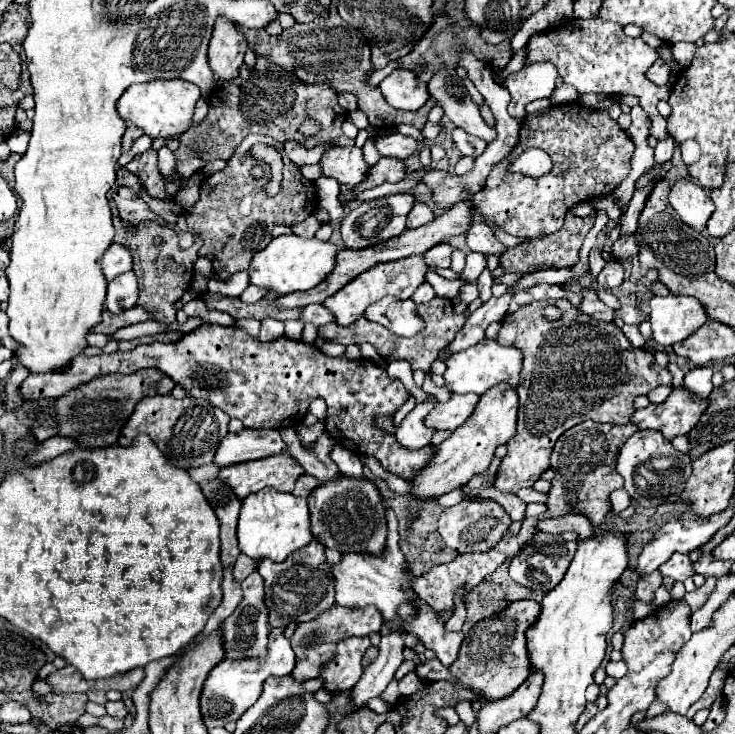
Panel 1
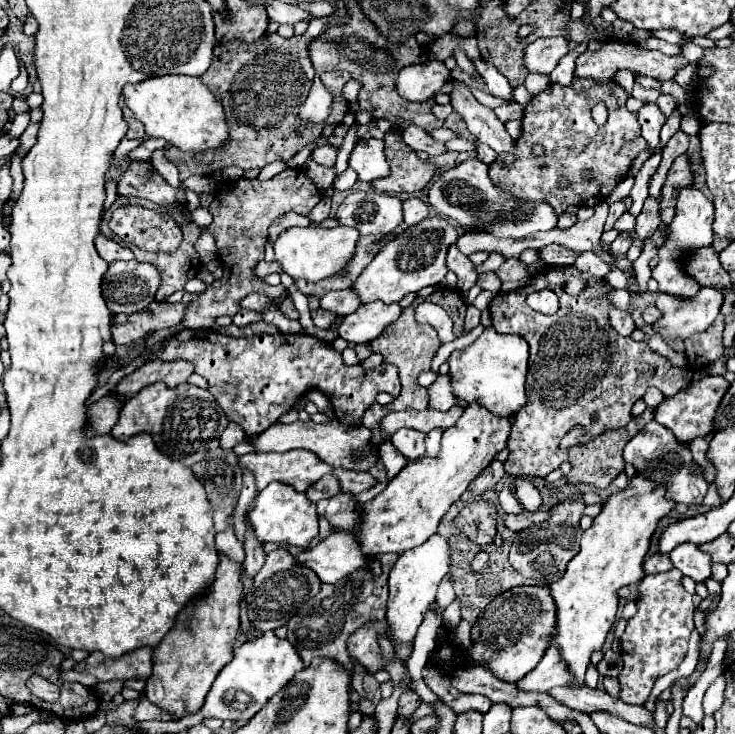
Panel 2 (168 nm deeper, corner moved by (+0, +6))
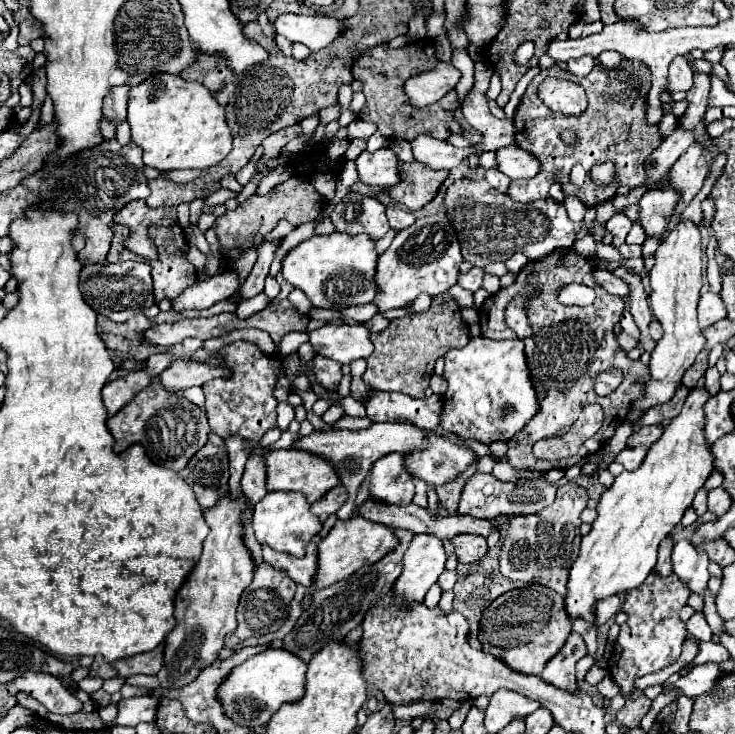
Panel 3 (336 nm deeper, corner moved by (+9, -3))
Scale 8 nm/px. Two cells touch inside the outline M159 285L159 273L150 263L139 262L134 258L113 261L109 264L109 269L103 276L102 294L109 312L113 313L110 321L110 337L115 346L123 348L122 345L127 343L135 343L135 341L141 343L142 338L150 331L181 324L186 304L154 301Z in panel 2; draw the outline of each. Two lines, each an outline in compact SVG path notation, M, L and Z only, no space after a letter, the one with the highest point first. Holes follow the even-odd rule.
M119 260L109 264L102 281L102 294L109 312L136 313L154 301L160 285L156 267L137 260Z
M152 301L147 308L136 313L113 314L110 321L111 340L119 348L135 341L141 343L142 338L150 331L181 324L184 311L186 311L184 302L171 304L169 301Z

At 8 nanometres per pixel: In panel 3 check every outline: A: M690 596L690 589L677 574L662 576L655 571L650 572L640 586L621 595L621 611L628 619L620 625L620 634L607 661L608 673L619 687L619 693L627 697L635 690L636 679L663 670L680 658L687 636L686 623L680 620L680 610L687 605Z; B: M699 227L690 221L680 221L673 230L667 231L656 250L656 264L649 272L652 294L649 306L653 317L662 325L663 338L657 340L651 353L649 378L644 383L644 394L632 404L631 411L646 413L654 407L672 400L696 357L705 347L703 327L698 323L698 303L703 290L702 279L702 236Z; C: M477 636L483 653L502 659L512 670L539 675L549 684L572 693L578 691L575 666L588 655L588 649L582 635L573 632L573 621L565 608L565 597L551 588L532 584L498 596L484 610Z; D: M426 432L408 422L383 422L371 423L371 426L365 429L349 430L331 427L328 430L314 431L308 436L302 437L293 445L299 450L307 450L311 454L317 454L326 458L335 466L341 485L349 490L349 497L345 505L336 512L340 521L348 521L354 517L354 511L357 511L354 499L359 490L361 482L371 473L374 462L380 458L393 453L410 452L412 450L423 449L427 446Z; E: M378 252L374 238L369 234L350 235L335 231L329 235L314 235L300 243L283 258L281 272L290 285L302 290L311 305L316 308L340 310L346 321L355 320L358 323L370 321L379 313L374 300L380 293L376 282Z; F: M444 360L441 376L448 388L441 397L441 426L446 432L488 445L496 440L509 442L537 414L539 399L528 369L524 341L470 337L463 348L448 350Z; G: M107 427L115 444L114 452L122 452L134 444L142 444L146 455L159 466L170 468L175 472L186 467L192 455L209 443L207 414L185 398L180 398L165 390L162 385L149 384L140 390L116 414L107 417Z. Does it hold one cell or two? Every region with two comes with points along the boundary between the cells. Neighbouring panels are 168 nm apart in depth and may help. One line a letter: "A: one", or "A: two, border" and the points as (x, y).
A: one
B: one
C: two, border (572, 630), (558, 651), (545, 664), (539, 675)
D: one
E: two, border (373, 303), (352, 305), (341, 311)
F: one
G: one

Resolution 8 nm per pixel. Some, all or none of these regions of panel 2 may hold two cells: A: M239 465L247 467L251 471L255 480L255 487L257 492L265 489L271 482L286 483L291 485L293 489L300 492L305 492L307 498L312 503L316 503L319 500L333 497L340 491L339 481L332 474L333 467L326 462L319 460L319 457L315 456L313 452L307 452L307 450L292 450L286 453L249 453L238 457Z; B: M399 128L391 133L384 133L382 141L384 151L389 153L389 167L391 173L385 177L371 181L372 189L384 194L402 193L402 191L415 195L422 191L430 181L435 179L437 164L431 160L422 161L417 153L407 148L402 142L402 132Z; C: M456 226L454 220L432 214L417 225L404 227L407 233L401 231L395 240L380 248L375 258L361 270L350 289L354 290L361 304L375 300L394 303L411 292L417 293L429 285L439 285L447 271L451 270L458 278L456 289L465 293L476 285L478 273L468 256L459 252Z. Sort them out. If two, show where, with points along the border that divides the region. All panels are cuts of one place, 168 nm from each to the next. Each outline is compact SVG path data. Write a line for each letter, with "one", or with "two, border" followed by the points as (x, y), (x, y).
A: two, border (331, 474), (328, 473), (321, 476), (304, 491)
B: one
C: two, border (455, 244), (452, 244), (447, 249), (445, 255), (445, 265), (448, 269)

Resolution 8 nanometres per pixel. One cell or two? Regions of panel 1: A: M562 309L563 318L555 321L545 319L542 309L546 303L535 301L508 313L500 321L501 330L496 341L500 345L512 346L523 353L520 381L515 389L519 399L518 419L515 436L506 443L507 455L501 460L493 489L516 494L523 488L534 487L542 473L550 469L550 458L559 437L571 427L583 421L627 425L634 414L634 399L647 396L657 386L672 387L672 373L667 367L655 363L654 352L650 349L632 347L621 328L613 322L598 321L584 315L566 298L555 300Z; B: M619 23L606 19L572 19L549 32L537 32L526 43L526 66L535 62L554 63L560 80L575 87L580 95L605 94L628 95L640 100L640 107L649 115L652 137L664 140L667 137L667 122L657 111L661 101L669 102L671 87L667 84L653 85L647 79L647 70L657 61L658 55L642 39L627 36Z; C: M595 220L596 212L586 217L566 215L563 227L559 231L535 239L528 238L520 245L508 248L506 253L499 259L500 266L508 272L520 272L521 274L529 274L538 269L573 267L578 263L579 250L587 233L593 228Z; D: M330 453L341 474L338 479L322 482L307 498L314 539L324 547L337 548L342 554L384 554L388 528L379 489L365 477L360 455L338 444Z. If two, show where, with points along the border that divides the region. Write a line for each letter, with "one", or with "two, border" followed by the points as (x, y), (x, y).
A: one
B: one
C: one
D: two, border (341, 474), (351, 478), (367, 480)

